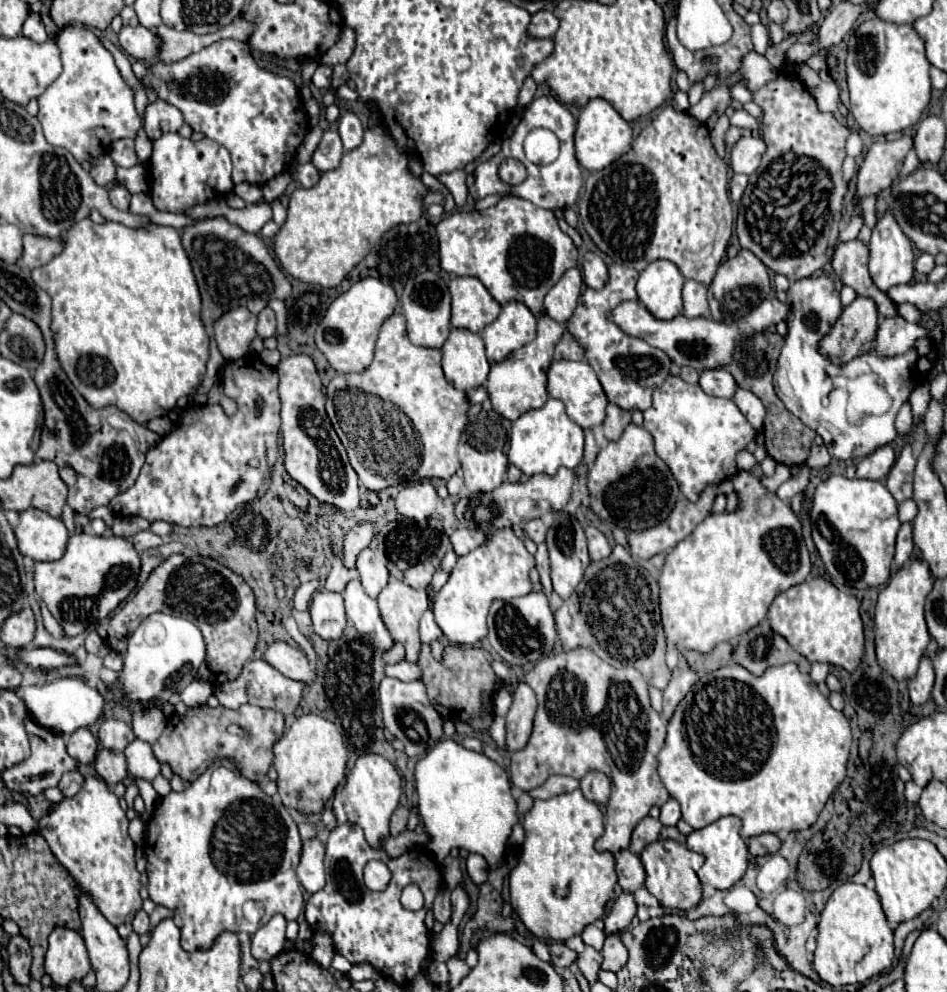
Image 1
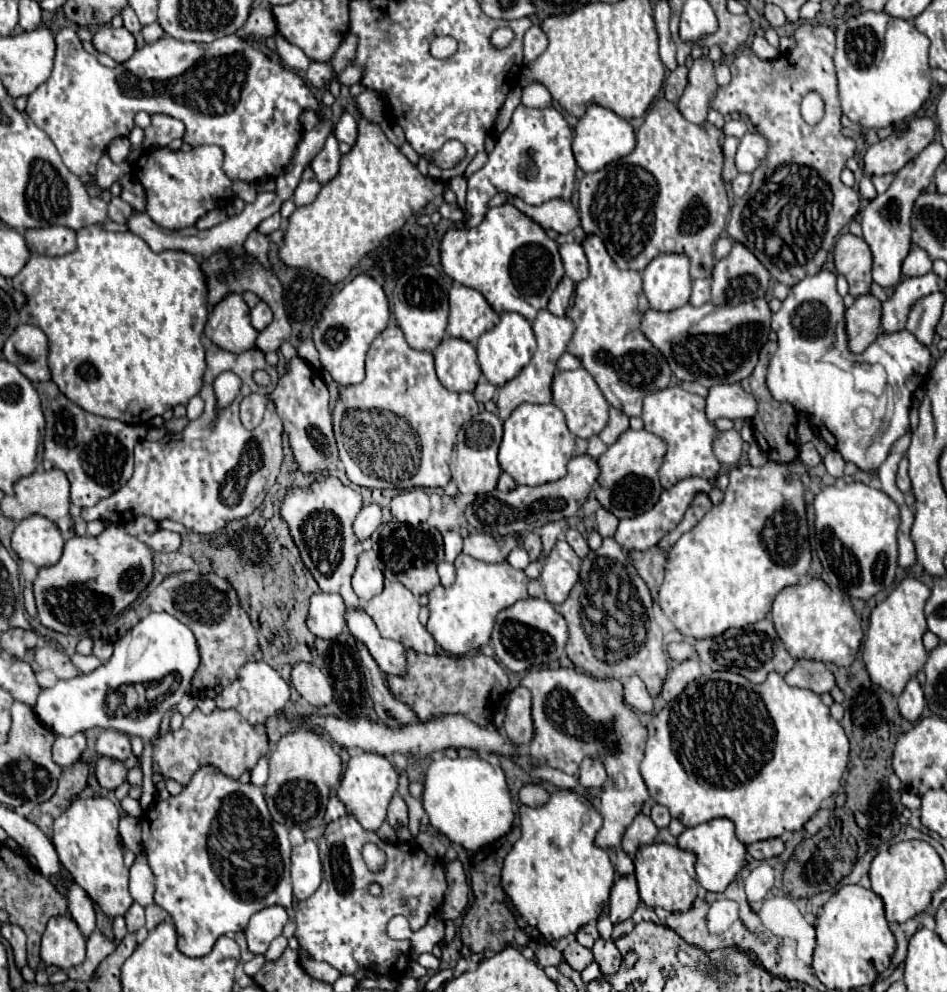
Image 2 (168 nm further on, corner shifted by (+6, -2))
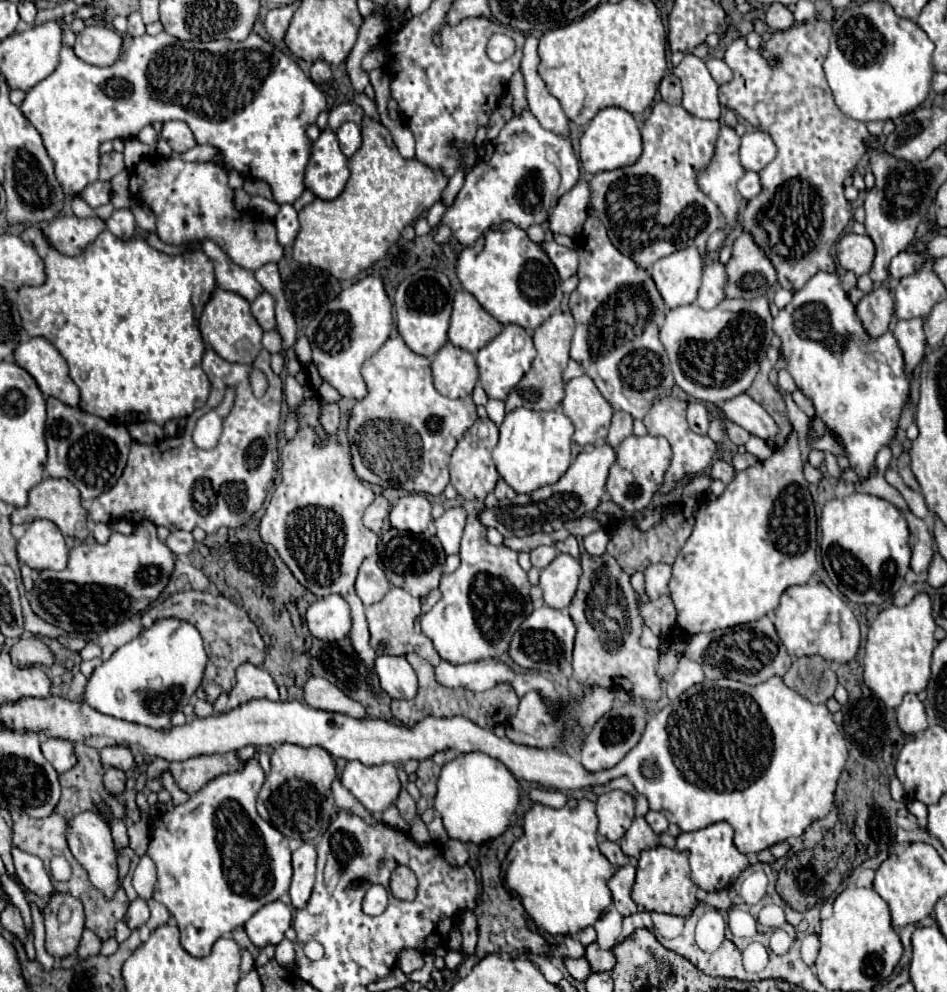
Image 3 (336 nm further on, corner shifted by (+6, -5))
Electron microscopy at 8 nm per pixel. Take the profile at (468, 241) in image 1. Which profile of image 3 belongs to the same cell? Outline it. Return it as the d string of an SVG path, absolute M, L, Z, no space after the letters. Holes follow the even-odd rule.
M513 222L489 228L483 234L483 246L467 246L459 252L455 272L467 292L501 324L519 324L525 330L535 330L549 318L563 298L561 278L545 254L543 246L529 240L527 232Z

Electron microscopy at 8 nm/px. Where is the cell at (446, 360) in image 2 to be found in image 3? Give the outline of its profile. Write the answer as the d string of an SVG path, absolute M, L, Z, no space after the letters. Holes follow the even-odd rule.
M445 344L431 364L435 388L449 398L469 396L479 380L475 356L453 344Z

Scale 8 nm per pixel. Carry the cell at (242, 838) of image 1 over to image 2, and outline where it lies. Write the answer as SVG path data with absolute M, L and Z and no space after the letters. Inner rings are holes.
M201 767L191 783L177 795L177 797L169 797L165 801L155 803L153 807L149 807L145 811L145 821L149 823L149 829L143 829L143 851L149 859L149 867L153 869L155 875L155 903L159 907L163 907L175 921L177 927L177 935L179 935L179 951L185 953L187 957L203 957L207 955L215 941L225 935L225 933L237 933L243 931L251 919L253 913L271 907L271 905L281 905L281 907L291 907L291 879L289 879L289 857L291 857L291 843L289 843L289 831L285 825L279 825L271 819L267 805L265 805L265 797L261 787L253 785L253 783L239 783L237 779L231 779L227 775L223 775L219 769L215 767Z

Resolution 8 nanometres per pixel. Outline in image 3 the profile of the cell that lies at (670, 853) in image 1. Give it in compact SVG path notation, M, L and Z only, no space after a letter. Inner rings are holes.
M657 846L643 850L637 864L637 878L633 886L633 900L643 904L647 912L663 912L675 916L687 916L687 912L697 904L697 886L689 878L691 868L688 853Z

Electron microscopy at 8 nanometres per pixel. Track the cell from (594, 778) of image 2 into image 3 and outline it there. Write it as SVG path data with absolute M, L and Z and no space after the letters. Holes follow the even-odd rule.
M633 700L627 704L615 702L615 706L595 722L595 726L587 732L585 744L581 748L581 764L587 772L599 772L613 768L641 738L641 732L647 724L647 710L643 704L635 704Z

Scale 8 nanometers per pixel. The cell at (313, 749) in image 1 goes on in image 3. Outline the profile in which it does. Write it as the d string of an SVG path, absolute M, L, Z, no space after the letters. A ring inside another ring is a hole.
M279 744L271 754L271 772L261 786L257 812L287 838L301 838L303 842L309 842L329 826L333 812L331 782L335 778L337 768L327 750L319 746L303 748L297 744Z

